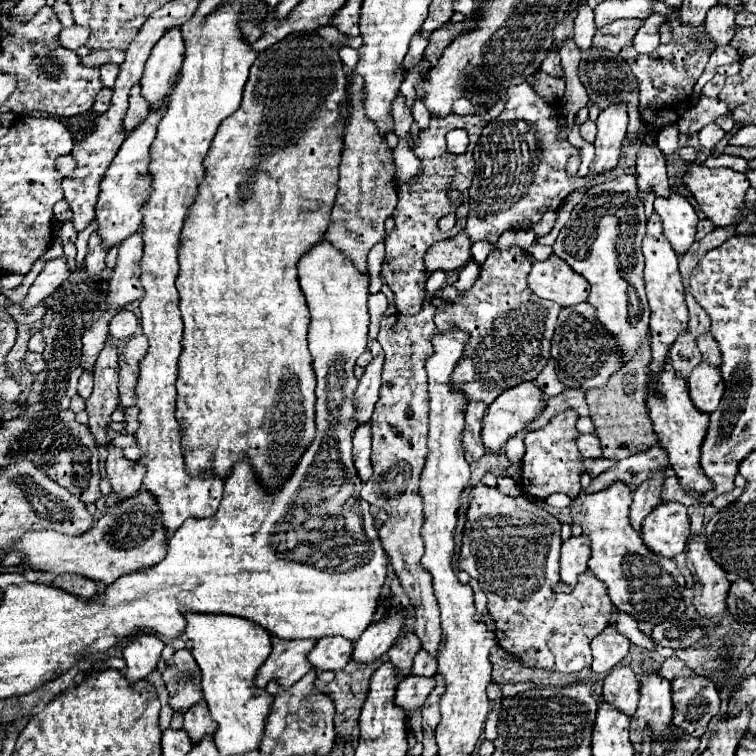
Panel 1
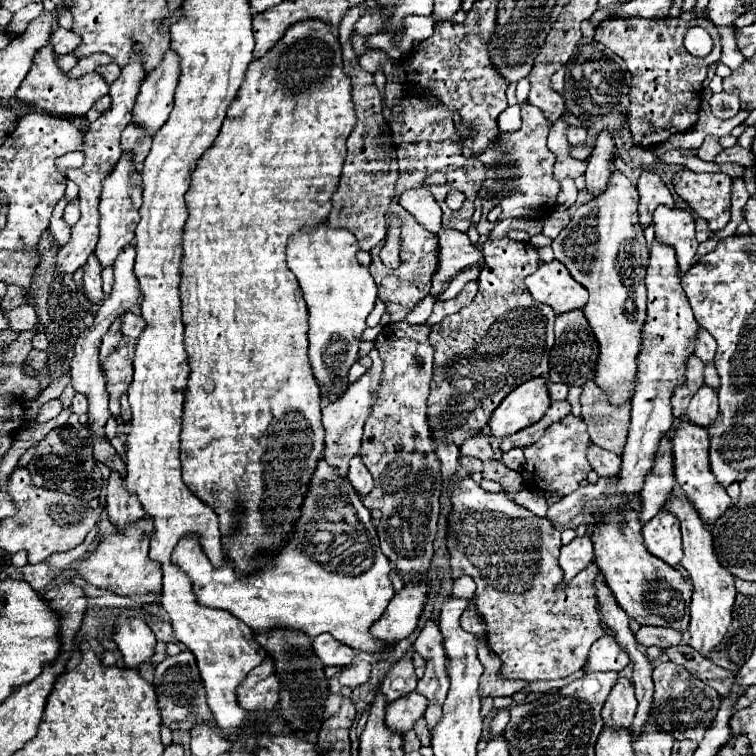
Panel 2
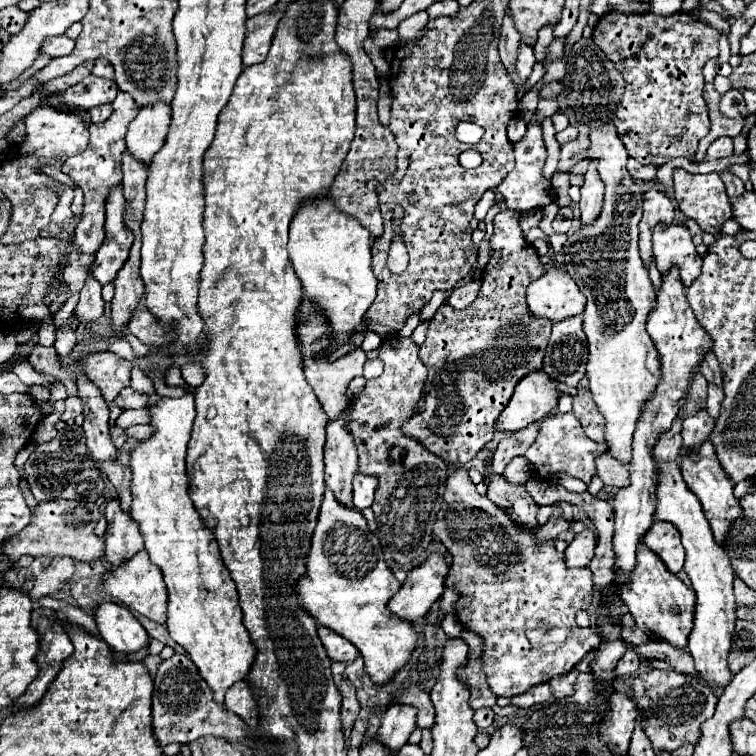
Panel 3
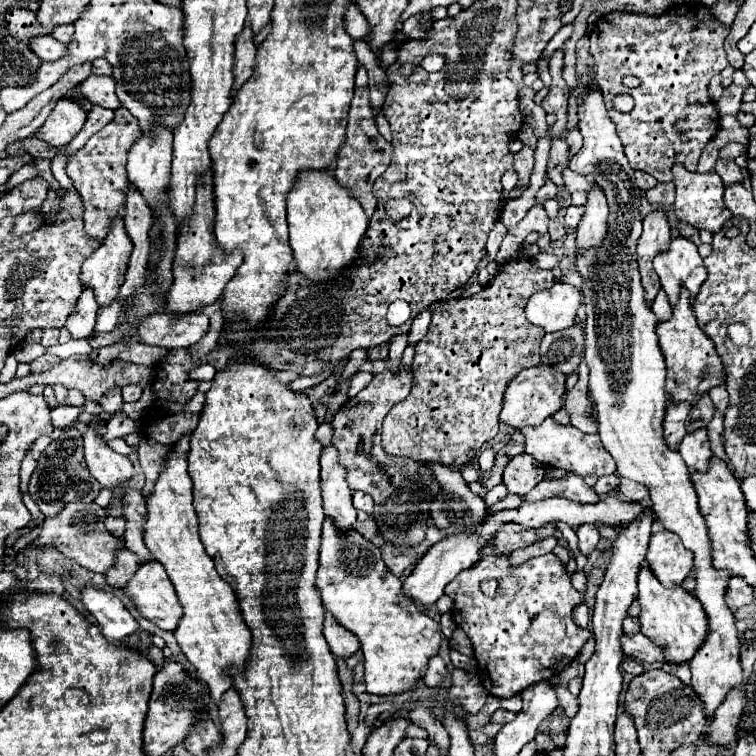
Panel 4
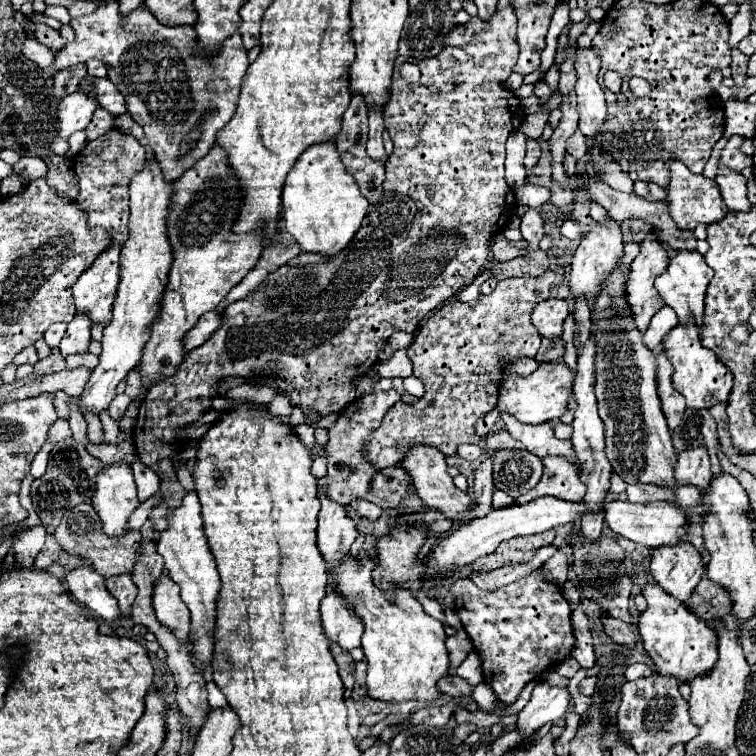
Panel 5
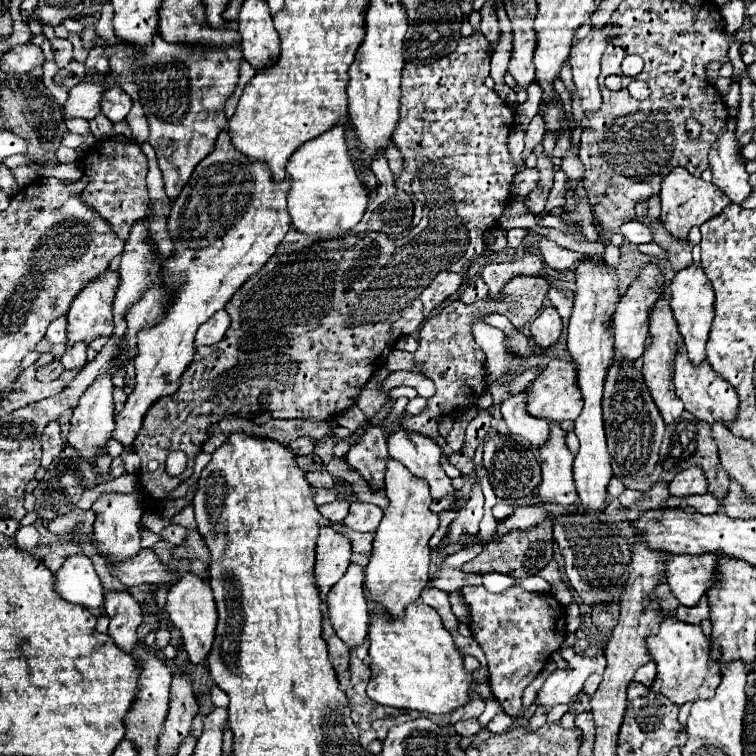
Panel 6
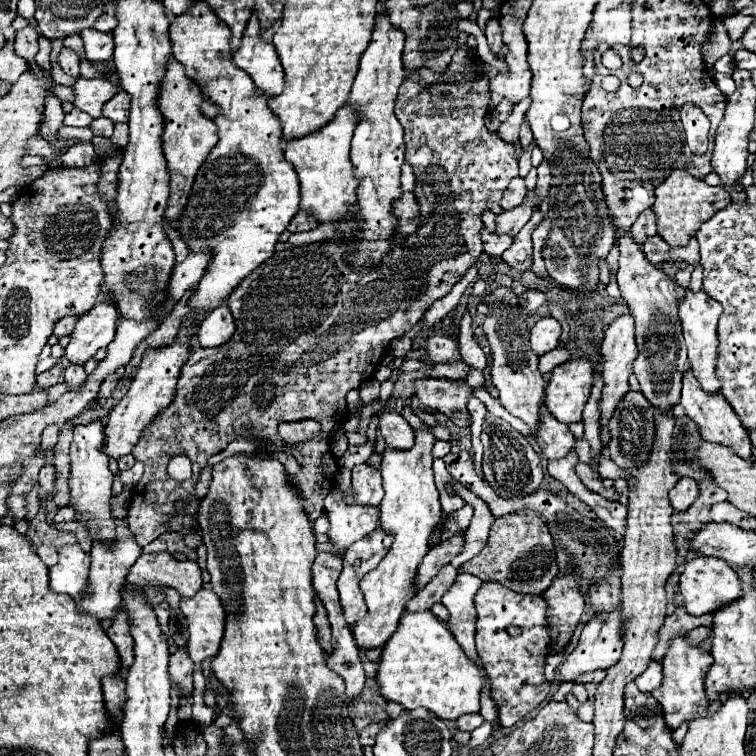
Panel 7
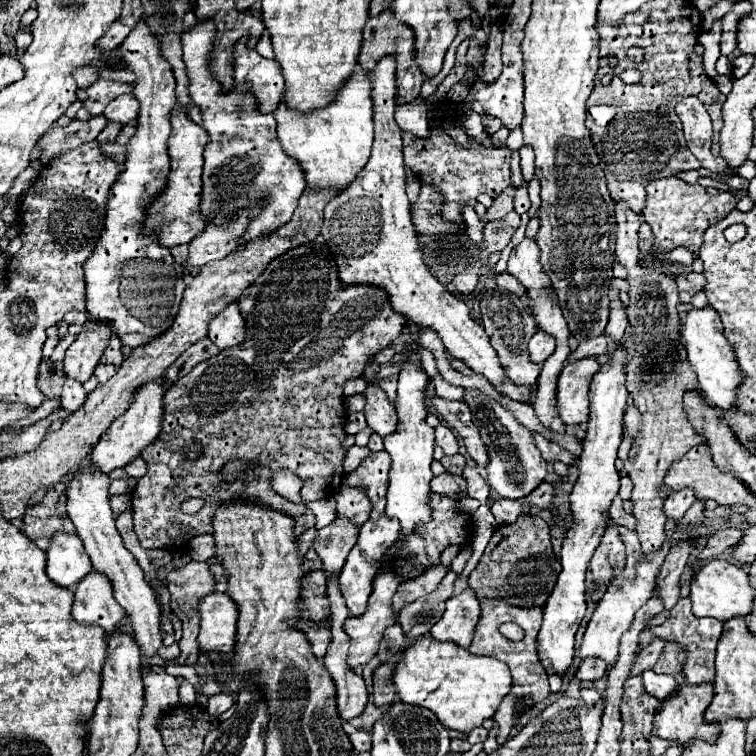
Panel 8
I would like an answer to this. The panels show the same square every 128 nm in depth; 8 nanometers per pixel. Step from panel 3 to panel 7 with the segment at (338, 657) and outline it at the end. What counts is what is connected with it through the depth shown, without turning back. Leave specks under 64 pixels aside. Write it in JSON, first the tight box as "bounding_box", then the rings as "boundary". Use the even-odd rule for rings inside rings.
{"bounding_box":[338,528,392,626],"boundary":[[[378,528],[370,536],[354,542],[344,552],[344,570],[338,578],[338,592],[348,626],[354,626],[358,620],[362,620],[362,616],[366,616],[366,604],[360,590],[360,580],[384,558],[390,544],[392,536],[382,528]]]}

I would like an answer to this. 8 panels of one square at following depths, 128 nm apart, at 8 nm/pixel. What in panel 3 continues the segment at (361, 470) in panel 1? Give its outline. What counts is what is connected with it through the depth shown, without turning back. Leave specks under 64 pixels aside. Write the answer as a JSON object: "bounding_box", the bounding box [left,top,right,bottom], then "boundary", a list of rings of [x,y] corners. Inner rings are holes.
{"bounding_box":[352,472,378,510],"boundary":[[[356,472],[352,484],[354,484],[354,508],[364,510],[364,508],[372,506],[372,498],[374,498],[374,490],[378,486],[378,480],[374,476],[366,476],[362,472]]]}

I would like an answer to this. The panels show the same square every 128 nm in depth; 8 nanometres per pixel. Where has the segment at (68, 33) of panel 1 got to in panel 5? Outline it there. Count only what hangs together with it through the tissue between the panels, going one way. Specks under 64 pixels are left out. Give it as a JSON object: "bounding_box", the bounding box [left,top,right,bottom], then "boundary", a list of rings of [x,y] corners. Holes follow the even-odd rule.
{"bounding_box":[22,38,56,68],"boundary":[[[26,38],[24,44],[22,44],[22,54],[24,54],[28,60],[36,62],[40,68],[48,68],[48,66],[52,66],[52,62],[54,62],[56,50],[48,48],[48,46],[32,40],[32,38]]]}

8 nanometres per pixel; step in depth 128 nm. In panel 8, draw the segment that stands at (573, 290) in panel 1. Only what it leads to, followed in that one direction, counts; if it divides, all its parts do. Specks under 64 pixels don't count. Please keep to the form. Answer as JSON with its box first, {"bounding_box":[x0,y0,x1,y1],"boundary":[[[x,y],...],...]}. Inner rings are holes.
{"bounding_box":[530,330,556,364],"boundary":[[[536,330],[536,334],[530,338],[530,360],[534,360],[536,364],[542,364],[556,348],[556,342],[554,342],[554,336],[542,332],[542,330]]]}

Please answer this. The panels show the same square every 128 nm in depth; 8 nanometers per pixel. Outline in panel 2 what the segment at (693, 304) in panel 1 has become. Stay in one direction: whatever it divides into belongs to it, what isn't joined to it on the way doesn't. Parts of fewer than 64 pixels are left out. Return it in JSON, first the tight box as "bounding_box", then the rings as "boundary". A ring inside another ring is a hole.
{"bounding_box":[694,328,716,364],"boundary":[[[698,328],[698,336],[696,336],[696,346],[694,346],[694,354],[704,362],[710,364],[716,352],[716,342],[710,336],[710,332],[706,332],[706,328]]]}

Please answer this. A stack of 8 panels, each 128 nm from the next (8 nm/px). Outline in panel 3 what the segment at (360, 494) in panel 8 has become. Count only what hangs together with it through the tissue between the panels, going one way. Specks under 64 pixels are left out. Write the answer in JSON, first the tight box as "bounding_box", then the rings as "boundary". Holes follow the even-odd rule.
{"bounding_box":[402,210,552,464],"boundary":[[[502,210],[496,214],[494,234],[490,238],[492,252],[482,272],[482,286],[476,300],[464,310],[454,310],[448,304],[438,308],[428,326],[426,342],[420,346],[420,358],[428,366],[428,378],[418,402],[418,412],[402,430],[418,442],[426,444],[432,454],[444,458],[448,464],[466,464],[468,460],[472,460],[484,448],[484,444],[492,440],[494,422],[508,404],[518,380],[534,370],[542,370],[552,324],[550,320],[530,316],[524,292],[532,280],[542,276],[544,266],[534,246],[524,240],[518,220],[518,212]]]}

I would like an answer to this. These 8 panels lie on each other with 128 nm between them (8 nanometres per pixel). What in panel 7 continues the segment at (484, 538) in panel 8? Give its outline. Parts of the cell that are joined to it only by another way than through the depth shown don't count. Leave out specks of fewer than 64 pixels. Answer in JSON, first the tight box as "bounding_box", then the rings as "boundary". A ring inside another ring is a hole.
{"bounding_box":[442,572,484,670],"boundary":[[[460,572],[452,588],[442,596],[442,604],[450,612],[450,632],[454,634],[456,642],[462,646],[466,656],[484,670],[474,646],[474,632],[476,632],[476,608],[474,608],[474,594],[483,581],[472,574]]]}

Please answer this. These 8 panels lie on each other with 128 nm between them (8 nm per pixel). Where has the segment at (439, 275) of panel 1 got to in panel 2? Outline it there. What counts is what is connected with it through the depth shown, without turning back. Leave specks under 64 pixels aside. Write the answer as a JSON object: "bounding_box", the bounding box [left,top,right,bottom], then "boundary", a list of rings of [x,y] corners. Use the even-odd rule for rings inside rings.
{"bounding_box":[406,294,434,324],"boundary":[[[428,294],[428,296],[414,308],[414,312],[410,312],[410,314],[406,316],[406,322],[408,322],[408,324],[424,324],[424,322],[428,320],[430,312],[432,312],[432,306],[434,306],[434,296]]]}

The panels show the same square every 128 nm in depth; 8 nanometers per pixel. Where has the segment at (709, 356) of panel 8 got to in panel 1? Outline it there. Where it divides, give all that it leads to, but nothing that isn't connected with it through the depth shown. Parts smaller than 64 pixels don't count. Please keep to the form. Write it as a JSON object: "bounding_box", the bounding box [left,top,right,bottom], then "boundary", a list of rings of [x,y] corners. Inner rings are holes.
{"bounding_box":[654,192,698,254],"boundary":[[[672,192],[668,198],[658,196],[654,202],[654,210],[662,220],[664,236],[670,240],[672,248],[682,254],[690,248],[696,234],[698,214],[686,196]]]}

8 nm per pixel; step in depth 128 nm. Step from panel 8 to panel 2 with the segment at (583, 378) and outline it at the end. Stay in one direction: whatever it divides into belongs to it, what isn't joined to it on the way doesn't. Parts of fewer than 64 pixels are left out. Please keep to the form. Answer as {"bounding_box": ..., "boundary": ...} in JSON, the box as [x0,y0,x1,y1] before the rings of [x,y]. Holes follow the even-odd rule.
{"bounding_box":[490,378,550,440],"boundary":[[[532,378],[512,390],[506,400],[490,416],[490,432],[496,440],[538,422],[550,406],[550,396],[544,378]]]}

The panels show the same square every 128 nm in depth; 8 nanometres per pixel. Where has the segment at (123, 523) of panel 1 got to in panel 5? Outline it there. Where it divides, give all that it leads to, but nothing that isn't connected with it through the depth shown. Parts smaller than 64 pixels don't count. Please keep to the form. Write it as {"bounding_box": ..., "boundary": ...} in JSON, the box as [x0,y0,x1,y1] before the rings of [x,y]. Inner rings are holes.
{"bounding_box":[152,576,190,640],"boundary":[[[158,576],[152,590],[152,606],[160,624],[170,628],[180,640],[188,640],[190,632],[190,612],[180,600],[178,584],[170,576]]]}

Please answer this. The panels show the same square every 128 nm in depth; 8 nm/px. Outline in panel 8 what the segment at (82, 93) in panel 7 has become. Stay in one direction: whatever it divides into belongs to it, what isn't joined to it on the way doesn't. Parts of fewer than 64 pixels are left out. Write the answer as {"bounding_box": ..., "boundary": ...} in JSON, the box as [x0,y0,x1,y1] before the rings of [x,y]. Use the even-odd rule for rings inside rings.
{"bounding_box":[84,80,132,116],"boundary":[[[96,80],[92,86],[86,88],[88,98],[84,100],[84,108],[90,112],[90,116],[100,116],[108,102],[118,98],[120,94],[132,92],[130,84],[112,82],[112,80]]]}

